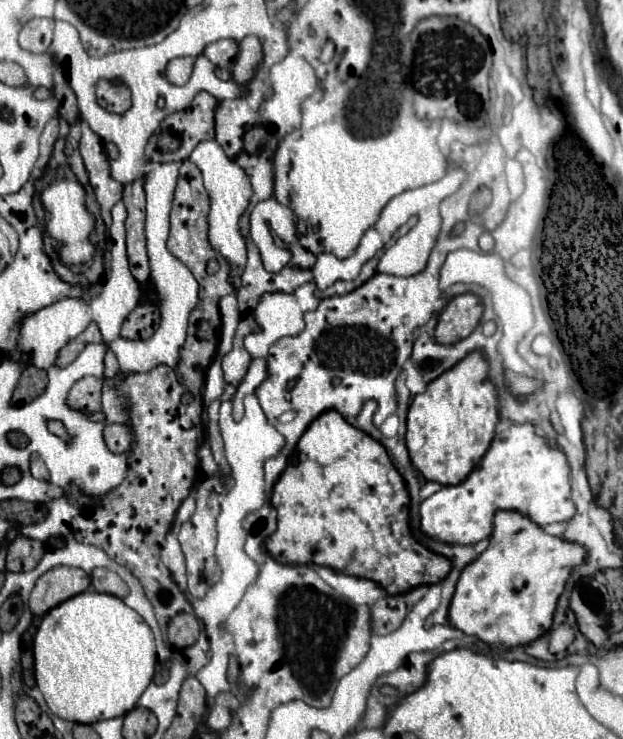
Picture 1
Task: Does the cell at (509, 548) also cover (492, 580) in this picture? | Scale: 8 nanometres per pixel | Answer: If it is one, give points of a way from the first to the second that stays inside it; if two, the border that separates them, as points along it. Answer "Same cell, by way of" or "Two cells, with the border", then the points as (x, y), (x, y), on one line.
Same cell, by way of (502, 570)

